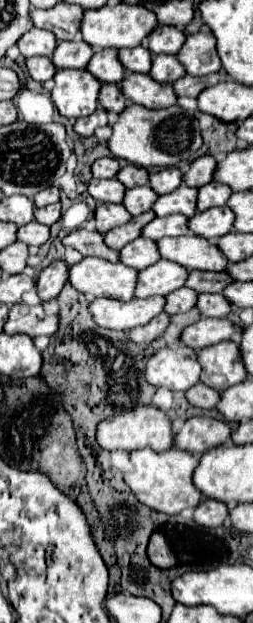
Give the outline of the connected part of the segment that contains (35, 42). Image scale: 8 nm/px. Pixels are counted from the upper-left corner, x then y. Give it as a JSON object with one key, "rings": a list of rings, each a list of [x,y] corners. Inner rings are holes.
{"rings":[[[33,27],[31,31],[27,31],[19,41],[17,47],[21,51],[23,57],[35,57],[35,55],[43,55],[43,57],[51,57],[53,49],[55,49],[57,41],[55,35],[49,31],[41,31],[37,27]]]}

